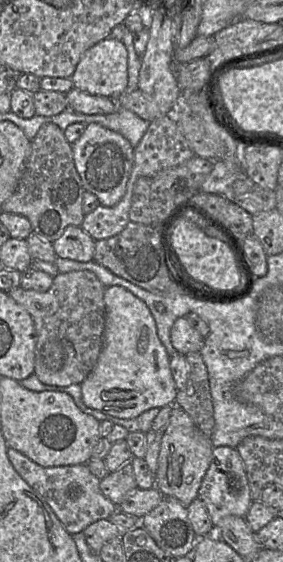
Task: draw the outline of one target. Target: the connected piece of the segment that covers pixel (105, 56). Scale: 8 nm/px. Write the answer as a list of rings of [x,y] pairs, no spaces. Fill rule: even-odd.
[[[106,38],[88,49],[71,80],[81,92],[116,99],[128,84],[128,54],[122,41]]]

